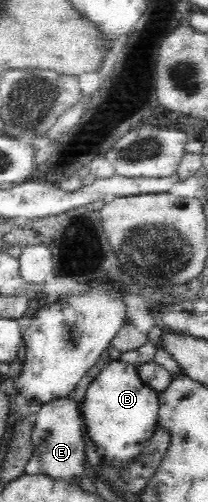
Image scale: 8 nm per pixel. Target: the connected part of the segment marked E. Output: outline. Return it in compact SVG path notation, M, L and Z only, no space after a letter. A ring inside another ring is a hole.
M66 396L47 404L42 404L40 411L32 418L34 425L33 433L30 437L32 455L40 459L40 472L54 479L54 481L66 481L66 483L76 483L76 477L90 475L86 472L86 452L84 452L84 435L82 435L82 419L78 412L78 405L72 396Z

